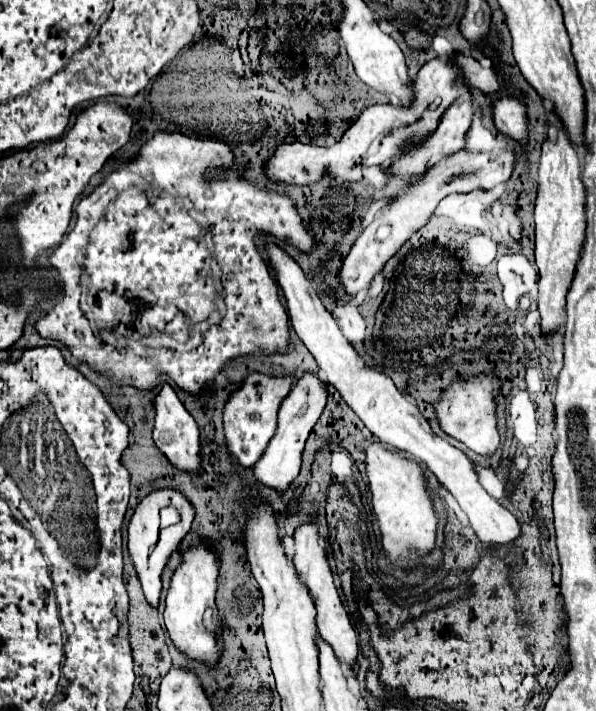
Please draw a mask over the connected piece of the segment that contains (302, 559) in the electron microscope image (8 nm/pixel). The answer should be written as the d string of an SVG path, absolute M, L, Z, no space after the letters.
M304 522L302 526L296 528L294 532L294 540L296 540L296 554L294 554L294 566L298 572L298 578L304 582L304 586L308 588L308 594L312 594L312 602L316 606L316 626L318 626L318 634L324 638L324 642L328 642L336 654L336 658L342 662L342 666L346 666L346 676L348 678L356 678L358 674L358 638L356 632L350 624L350 618L340 602L340 596L336 592L334 586L334 578L326 560L326 550L318 544L318 526L314 522Z

